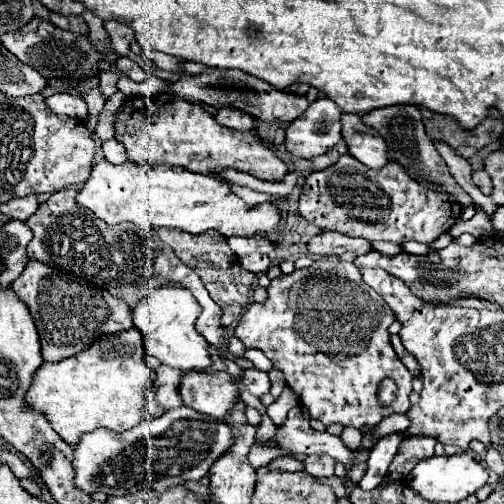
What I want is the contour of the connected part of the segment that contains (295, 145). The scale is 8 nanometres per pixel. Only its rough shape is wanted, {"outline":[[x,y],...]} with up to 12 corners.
{"outline":[[312,102],[286,128],[288,150],[308,160],[342,138],[342,110]]}

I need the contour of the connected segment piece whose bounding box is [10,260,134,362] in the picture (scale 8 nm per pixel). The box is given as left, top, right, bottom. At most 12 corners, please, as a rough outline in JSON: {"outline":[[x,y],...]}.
{"outline":[[30,260],[10,288],[44,362],[134,328],[122,298]]}

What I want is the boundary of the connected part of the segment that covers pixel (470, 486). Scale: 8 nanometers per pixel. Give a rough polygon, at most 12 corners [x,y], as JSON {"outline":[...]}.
{"outline":[[468,452],[420,460],[406,482],[430,502],[460,502],[488,468]]}

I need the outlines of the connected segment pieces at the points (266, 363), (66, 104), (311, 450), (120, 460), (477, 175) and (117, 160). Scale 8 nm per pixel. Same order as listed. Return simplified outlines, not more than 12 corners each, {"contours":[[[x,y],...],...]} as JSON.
{"contours":[[[246,350],[248,360],[258,370],[268,372],[272,368],[270,360],[262,350]],[[54,94],[46,106],[54,114],[82,121],[86,102],[72,94]],[[296,404],[264,448],[328,454],[342,464],[352,452],[338,436],[314,430]],[[180,406],[74,446],[88,494],[204,478],[232,426]],[[476,170],[472,182],[488,196],[492,192],[492,182],[486,170]],[[115,138],[102,144],[106,160],[122,164],[126,150]]]}

